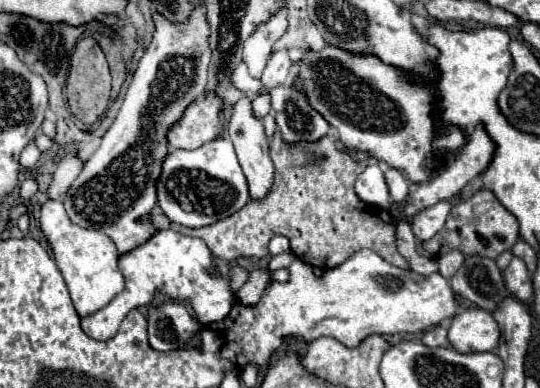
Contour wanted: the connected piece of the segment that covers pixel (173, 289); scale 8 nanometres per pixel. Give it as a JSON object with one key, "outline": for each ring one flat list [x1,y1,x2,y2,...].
{"outline":[[172,229,156,231,156,235,150,241,146,241,146,245,130,251,126,257,120,257,118,267,120,267,122,275,126,277,124,291,120,295,116,295,100,311,96,311,88,317,82,317,84,333,98,341,106,341,106,339,114,337,114,333,118,331,122,319,126,317,126,313,130,309,140,307,140,305,150,305,156,289,176,301,190,299,198,319,204,325,222,321,226,317,226,313,230,311,230,305,234,305,234,301,236,301,234,293,228,287,228,281,224,281,216,273,216,269,212,265,212,253,206,247,206,243,202,239,186,237]]}

